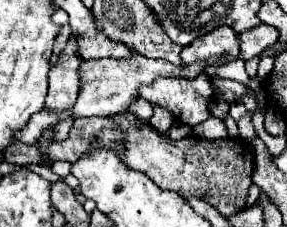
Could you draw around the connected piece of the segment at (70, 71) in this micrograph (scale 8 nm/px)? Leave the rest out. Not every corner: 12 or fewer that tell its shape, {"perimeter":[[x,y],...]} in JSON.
{"perimeter":[[78,38],[50,70],[46,108],[64,112],[80,90]]}

